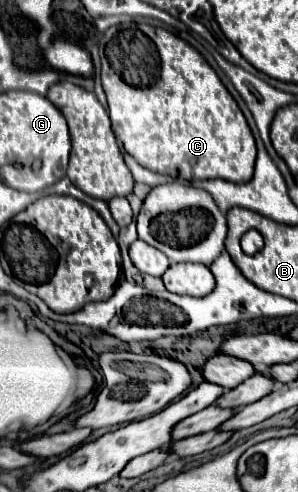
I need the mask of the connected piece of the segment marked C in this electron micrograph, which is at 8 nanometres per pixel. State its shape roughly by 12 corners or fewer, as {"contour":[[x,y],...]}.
{"contour":[[144,23],[100,41],[116,137],[174,179],[252,179],[208,61]]}

